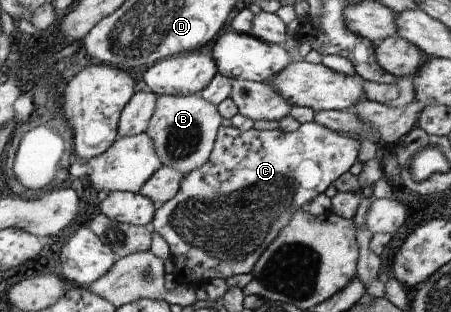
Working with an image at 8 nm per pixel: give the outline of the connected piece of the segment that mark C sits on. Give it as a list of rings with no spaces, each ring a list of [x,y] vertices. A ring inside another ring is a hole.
[[[313,120],[301,123],[294,132],[280,129],[260,131],[257,128],[241,132],[232,126],[221,125],[209,160],[185,175],[178,193],[165,205],[157,207],[152,221],[151,230],[162,236],[169,245],[172,259],[177,263],[176,274],[180,283],[197,288],[207,284],[212,278],[226,280],[235,274],[251,272],[258,258],[289,224],[293,213],[309,204],[313,198],[334,184],[336,178],[349,171],[358,160],[360,146],[359,140],[341,136]],[[189,250],[207,254],[209,264],[203,266],[203,272],[189,272]]]

